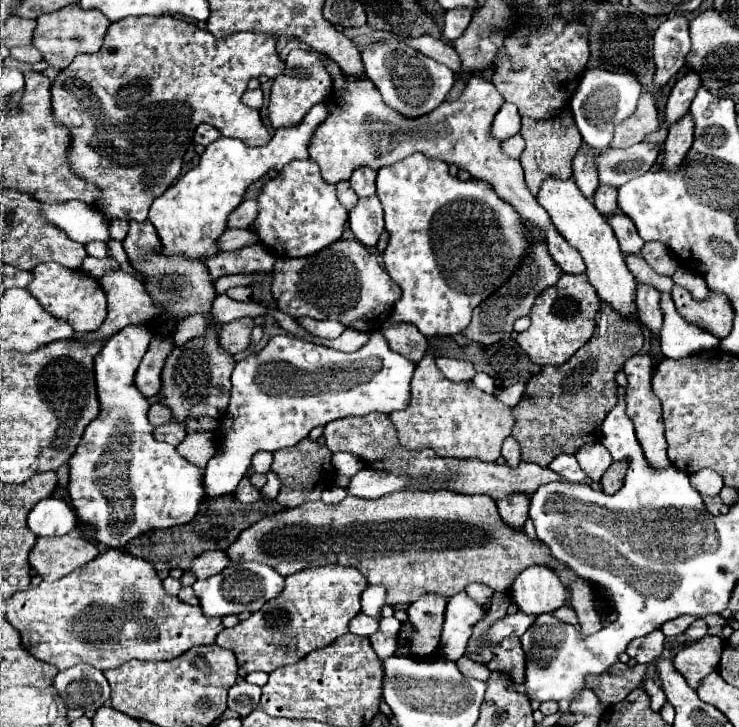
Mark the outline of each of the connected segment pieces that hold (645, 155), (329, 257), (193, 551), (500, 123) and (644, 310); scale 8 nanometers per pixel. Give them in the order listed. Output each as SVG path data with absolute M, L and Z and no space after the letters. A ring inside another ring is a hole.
M640 142L630 148L608 148L600 152L594 158L600 184L618 188L628 180L642 176L644 172L650 170L660 150L662 150L662 144L658 146L658 144Z
M338 240L306 258L278 258L272 272L272 296L278 310L292 318L308 316L314 320L338 320L340 324L362 332L376 332L392 316L392 306L400 300L400 294L402 290L390 280L386 270L382 270L378 256L366 250L358 240Z
M234 494L216 496L216 498L206 496L204 502L200 504L196 518L192 518L192 522L164 528L164 530L148 530L148 534L140 534L140 538L132 538L132 542L128 542L128 546L124 546L122 550L136 558L150 562L156 568L160 580L164 580L168 576L168 572L174 568L188 570L190 562L196 556L200 556L204 550L226 550L238 538L238 534L242 530L246 530L254 522L258 522L262 516L282 510L282 506L274 500L260 500L256 504L250 504L250 506L258 506L258 510L254 510L254 508L244 510L240 506L244 506L244 504ZM220 514L226 514L226 516L220 516Z
M504 104L492 122L492 136L506 140L518 132L520 132L520 114L518 114L516 106Z
M638 284L636 288L636 308L640 322L658 338L662 330L662 310L660 310L660 292L652 286Z

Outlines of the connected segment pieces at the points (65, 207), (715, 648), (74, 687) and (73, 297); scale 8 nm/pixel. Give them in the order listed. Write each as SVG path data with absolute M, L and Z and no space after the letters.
M68 200L58 204L42 204L40 216L48 224L58 226L70 240L88 244L92 240L110 240L108 220L104 220L96 210L80 200Z
M706 636L696 644L688 644L673 659L675 669L686 678L690 688L696 688L704 676L716 670L722 654L722 640Z
M76 664L54 678L54 688L68 708L98 710L110 698L110 686L104 674L88 664Z
M46 262L38 264L34 270L34 280L28 284L28 292L58 320L68 322L76 332L92 332L96 330L104 318L106 318L106 294L100 288L98 280L92 276L80 272L80 270L70 270L64 268L56 262Z

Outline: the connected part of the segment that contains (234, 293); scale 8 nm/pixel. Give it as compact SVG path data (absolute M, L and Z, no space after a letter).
M232 287L228 292L226 292L226 296L228 296L228 298L232 298L232 300L240 302L248 301L251 298L251 287Z

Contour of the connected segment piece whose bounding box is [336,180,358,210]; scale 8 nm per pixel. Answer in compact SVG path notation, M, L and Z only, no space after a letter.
M346 180L346 182L340 182L340 184L336 184L336 188L338 188L338 200L350 210L350 208L354 206L354 202L358 200L358 196L356 196L356 192L352 190L350 182L348 182L348 180Z

